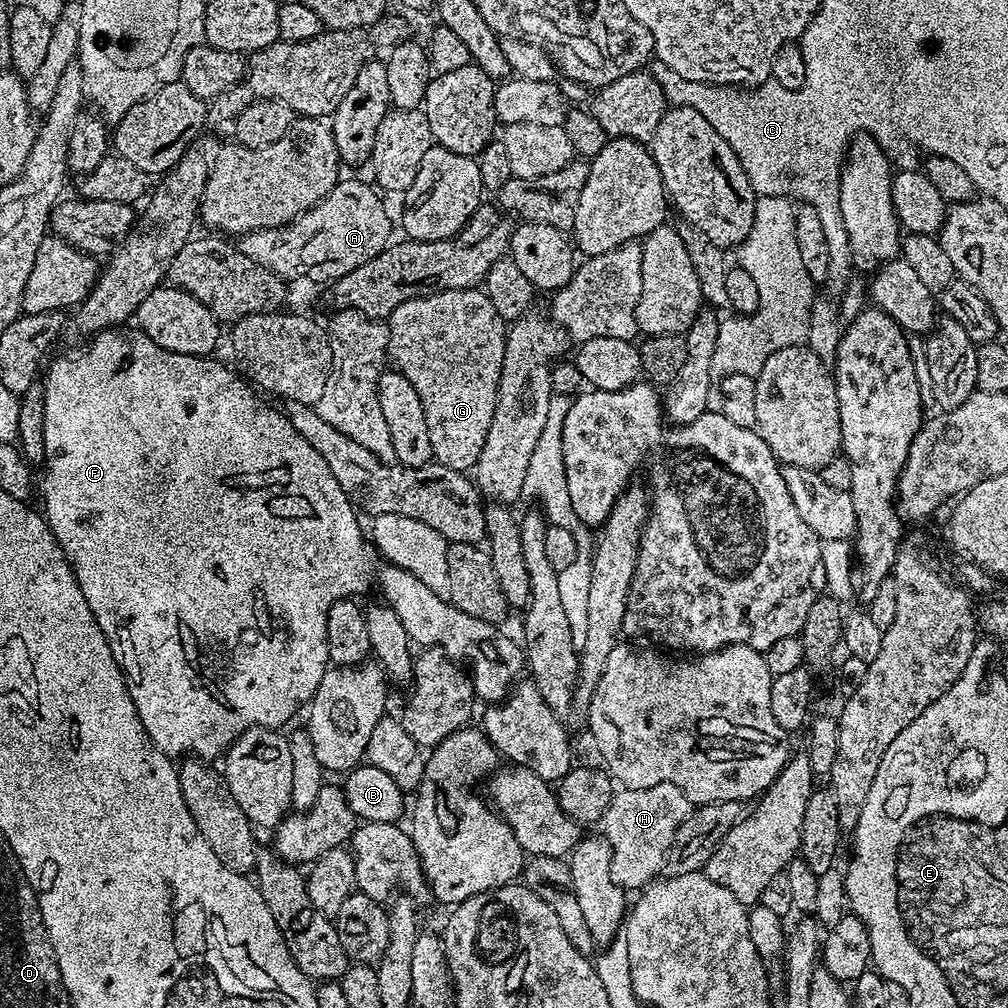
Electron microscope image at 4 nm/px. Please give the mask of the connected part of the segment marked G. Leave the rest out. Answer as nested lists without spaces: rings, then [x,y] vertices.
[[[467,288],[446,290],[433,296],[402,302],[402,306],[392,312],[386,323],[387,359],[395,371],[410,378],[410,386],[414,386],[414,390],[418,390],[418,398],[422,398],[422,410],[426,410],[426,430],[430,430],[430,446],[435,463],[463,473],[475,469],[482,448],[486,446],[486,434],[496,410],[502,362],[508,341],[506,322],[498,310],[494,310],[494,305],[483,290]]]

